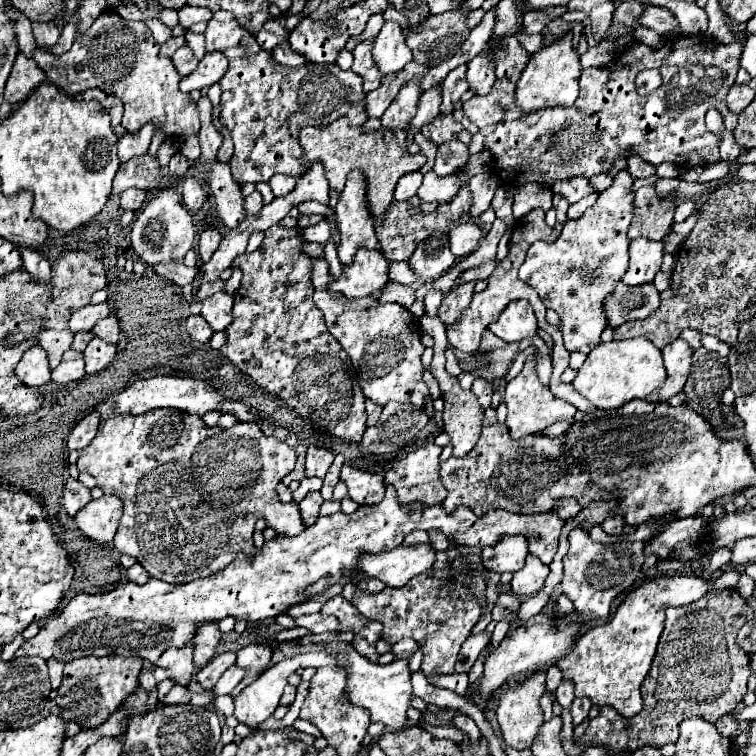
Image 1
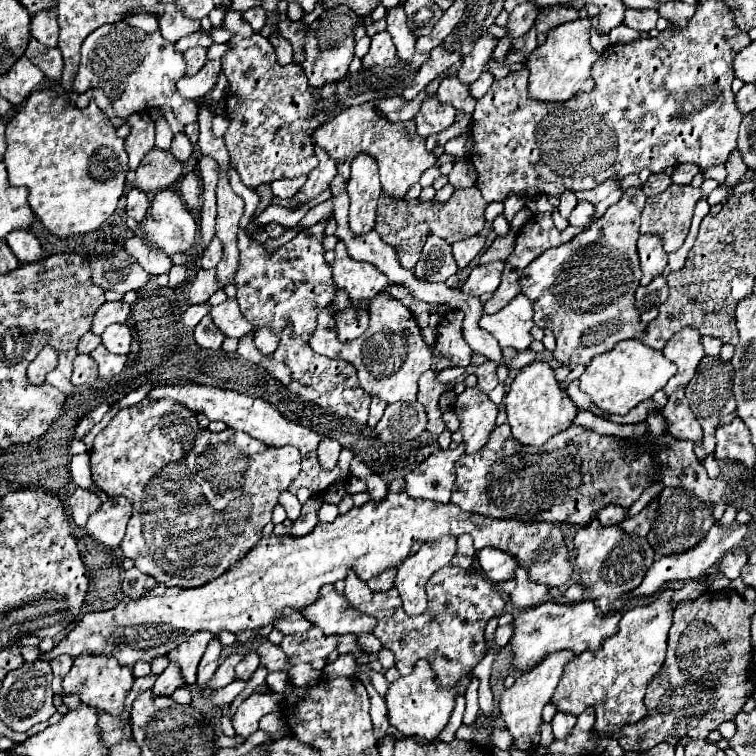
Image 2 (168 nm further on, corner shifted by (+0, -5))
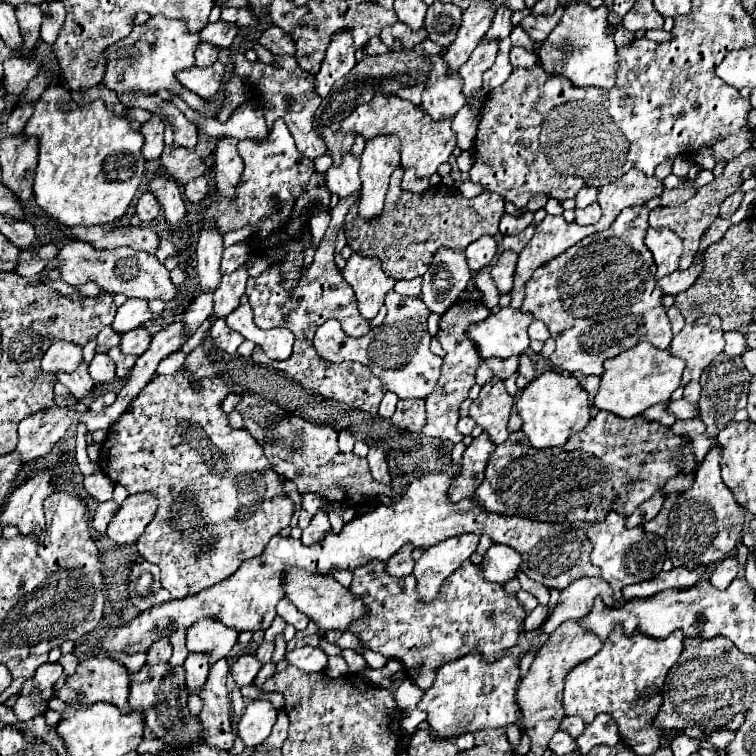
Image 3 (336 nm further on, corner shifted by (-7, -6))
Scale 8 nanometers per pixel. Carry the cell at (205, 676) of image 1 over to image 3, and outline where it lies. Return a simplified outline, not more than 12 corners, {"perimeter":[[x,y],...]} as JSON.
{"perimeter":[[253,654],[235,660],[231,674],[237,686],[255,680],[261,662]]}

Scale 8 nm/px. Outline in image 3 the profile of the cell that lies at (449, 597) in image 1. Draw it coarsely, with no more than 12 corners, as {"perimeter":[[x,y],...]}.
{"perimeter":[[471,560],[421,602],[413,574],[353,570],[351,634],[431,688],[473,650],[503,656],[527,612]]}

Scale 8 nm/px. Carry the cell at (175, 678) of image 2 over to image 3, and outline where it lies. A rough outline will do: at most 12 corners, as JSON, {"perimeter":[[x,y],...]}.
{"perimeter":[[191,652],[185,660],[189,692],[199,690],[209,674],[207,654]]}

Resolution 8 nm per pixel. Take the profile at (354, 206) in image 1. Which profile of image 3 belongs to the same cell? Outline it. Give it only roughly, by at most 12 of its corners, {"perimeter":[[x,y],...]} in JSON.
{"perimeter":[[375,136],[361,154],[359,216],[383,210],[399,138]]}

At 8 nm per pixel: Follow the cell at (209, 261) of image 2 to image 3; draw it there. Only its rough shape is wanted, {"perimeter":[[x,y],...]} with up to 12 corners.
{"perimeter":[[245,242],[225,248],[221,272],[231,274],[249,258]]}

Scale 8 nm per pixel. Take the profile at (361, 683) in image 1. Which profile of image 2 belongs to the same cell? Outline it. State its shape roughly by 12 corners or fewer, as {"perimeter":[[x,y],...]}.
{"perimeter":[[426,659],[384,695],[404,737],[438,737],[470,677],[438,691]]}

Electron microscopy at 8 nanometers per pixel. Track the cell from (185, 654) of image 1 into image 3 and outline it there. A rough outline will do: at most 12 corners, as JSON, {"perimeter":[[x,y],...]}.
{"perimeter":[[217,618],[187,630],[189,652],[209,652],[211,664],[227,658],[237,630]]}

